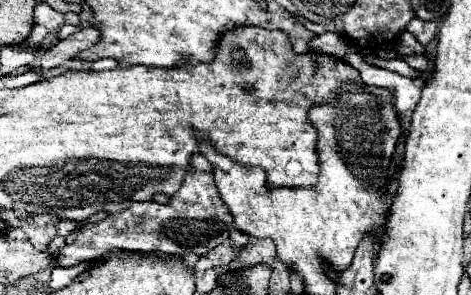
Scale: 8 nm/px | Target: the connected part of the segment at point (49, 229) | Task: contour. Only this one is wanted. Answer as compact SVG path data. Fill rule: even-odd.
M48 224L48 226L44 226L44 228L34 228L34 226L30 226L30 234L26 234L26 236L28 236L28 240L32 242L32 246L34 246L36 250L46 250L48 242L56 236L56 228L54 228L54 224Z

